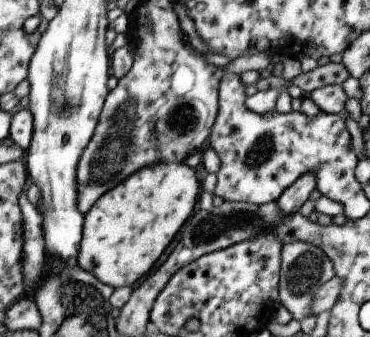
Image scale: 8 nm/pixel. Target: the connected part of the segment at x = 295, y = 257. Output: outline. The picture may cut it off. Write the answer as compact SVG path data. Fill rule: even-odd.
M290 241L284 243L280 251L278 300L279 303L290 313L292 321L300 321L311 315L310 305L316 291L326 281L335 277L332 263L328 257L317 247L304 241Z

